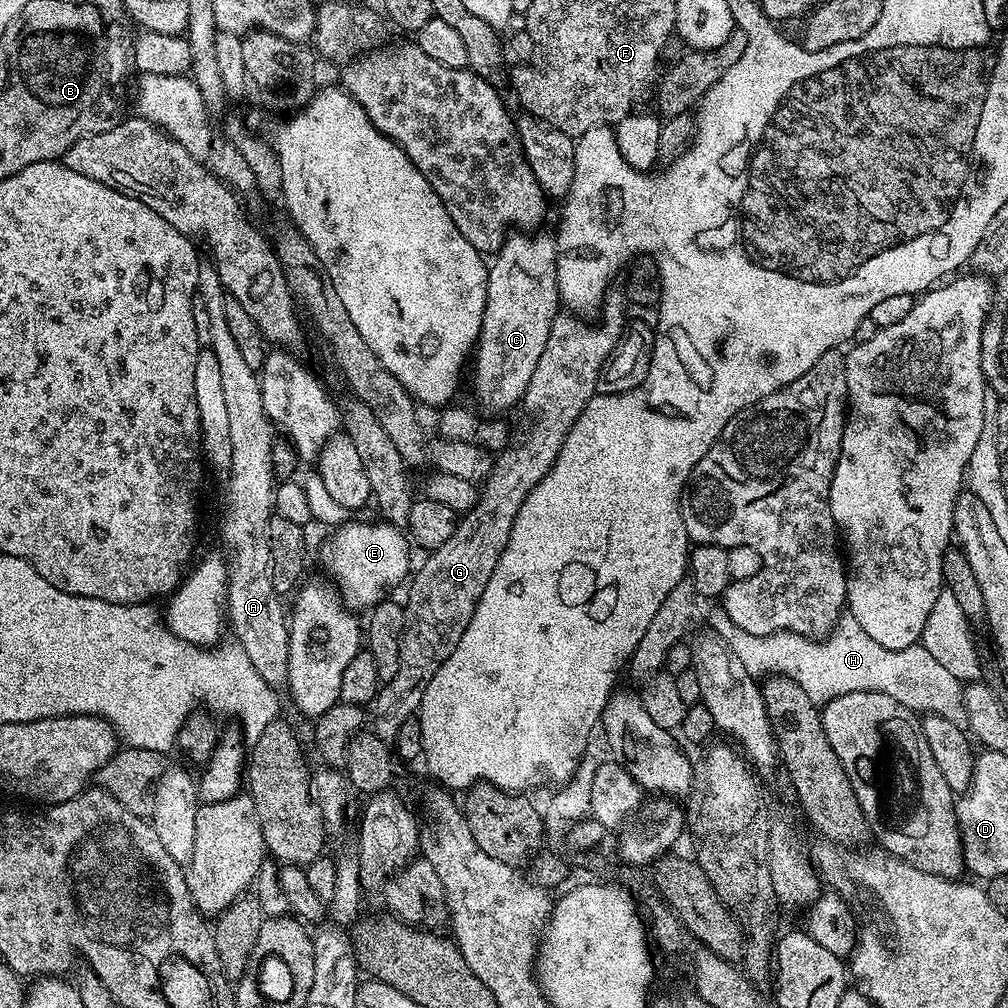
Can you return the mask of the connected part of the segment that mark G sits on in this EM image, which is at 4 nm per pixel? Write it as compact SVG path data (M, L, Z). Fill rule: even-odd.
M620 290L605 292L602 301L603 308L604 313L600 316L600 324L587 324L584 321L587 319L583 315L573 314L568 310L557 312L550 326L550 338L546 338L546 350L542 350L542 358L538 358L538 367L534 369L534 375L530 378L530 386L526 386L526 394L522 401L522 408L528 411L528 416L532 419L528 433L517 444L509 443L493 459L492 472L479 489L476 505L457 519L454 534L450 534L450 538L446 538L442 546L431 549L427 553L428 561L420 569L415 569L410 580L412 589L408 592L408 600L406 599L404 609L404 633L400 639L398 674L394 674L394 678L387 680L370 705L370 728L378 738L386 742L395 741L402 724L419 713L422 694L430 678L434 678L442 662L446 662L454 646L458 646L458 638L462 638L478 606L478 598L482 598L482 590L486 590L486 582L490 582L490 574L494 574L494 566L498 566L498 558L510 538L514 518L518 518L518 510L522 510L522 502L526 502L530 490L534 490L534 486L538 486L538 482L546 478L546 474L558 458L558 450L562 450L562 442L566 442L566 434L570 434L582 410L586 410L593 396L597 395L598 374L608 361L608 355L614 350L614 346L620 341L620 335L623 334L626 327L625 293Z

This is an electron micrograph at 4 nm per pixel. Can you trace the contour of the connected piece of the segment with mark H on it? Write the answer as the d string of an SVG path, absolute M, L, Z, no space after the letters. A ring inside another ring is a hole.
M716 606L708 620L711 631L730 646L750 675L757 678L770 675L788 677L802 686L806 696L818 706L852 691L878 692L895 698L917 713L947 718L958 730L970 730L963 683L950 670L939 665L924 644L886 650L851 614L841 615L830 635L822 639L793 632L749 634L741 627L733 626L722 606Z

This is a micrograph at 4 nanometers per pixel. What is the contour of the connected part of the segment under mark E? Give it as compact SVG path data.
M384 520L378 522L346 524L320 548L320 562L332 576L331 581L338 587L341 599L351 611L364 612L379 604L389 593L386 591L407 579L412 568L412 546L407 535L397 525Z

